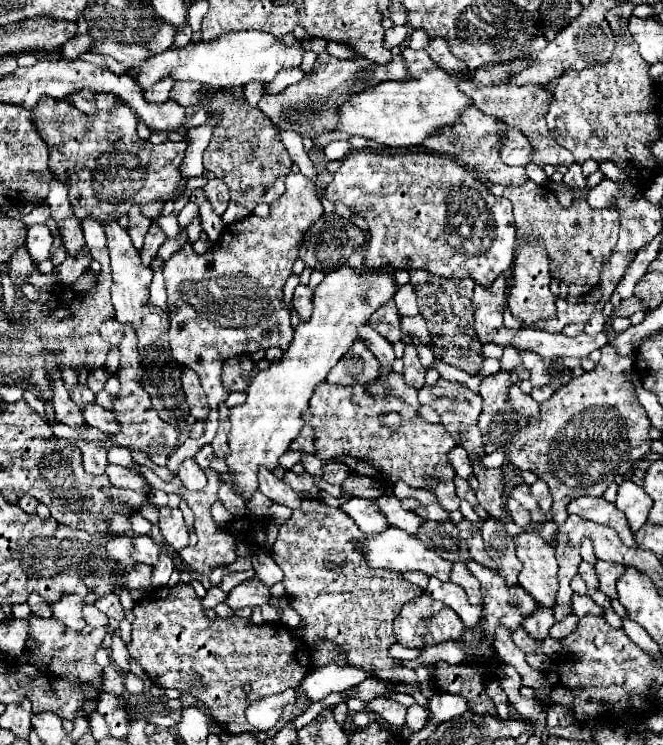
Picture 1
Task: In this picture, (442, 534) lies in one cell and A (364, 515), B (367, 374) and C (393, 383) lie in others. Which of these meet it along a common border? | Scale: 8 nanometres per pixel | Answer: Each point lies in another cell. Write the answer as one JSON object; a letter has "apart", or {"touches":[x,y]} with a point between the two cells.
{"A":"apart","B":"apart","C":"apart"}

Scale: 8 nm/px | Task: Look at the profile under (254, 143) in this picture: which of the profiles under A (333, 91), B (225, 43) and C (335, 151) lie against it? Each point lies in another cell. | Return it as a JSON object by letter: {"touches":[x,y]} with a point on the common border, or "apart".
{"A":{"touches":[266,116]},"B":{"touches":[227,85]},"C":"apart"}

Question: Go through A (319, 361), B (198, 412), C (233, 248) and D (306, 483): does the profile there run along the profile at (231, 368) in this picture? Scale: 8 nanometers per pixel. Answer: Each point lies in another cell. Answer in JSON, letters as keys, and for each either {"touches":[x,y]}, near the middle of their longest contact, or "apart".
{"A":{"touches":[250,380]},"B":"apart","C":{"touches":[221,369]},"D":"apart"}

